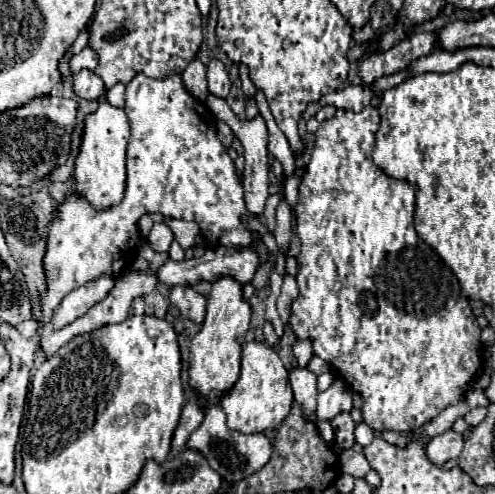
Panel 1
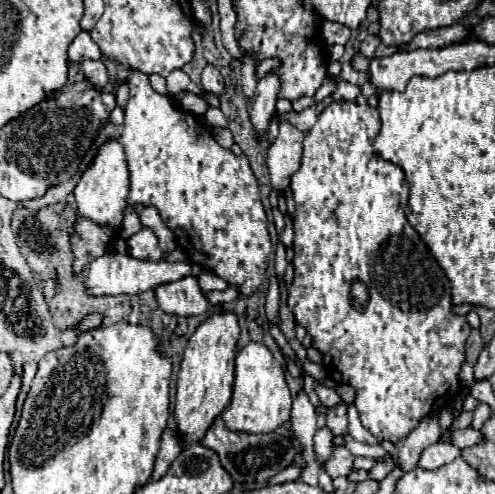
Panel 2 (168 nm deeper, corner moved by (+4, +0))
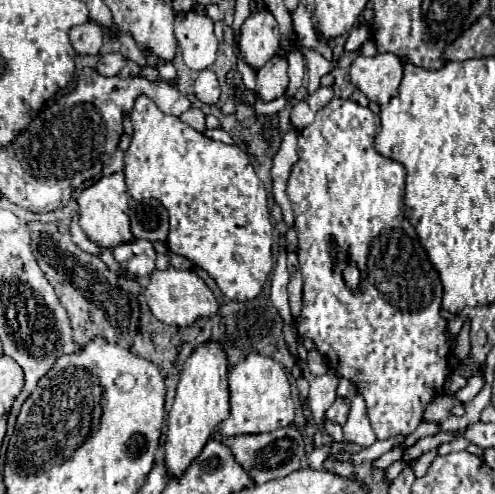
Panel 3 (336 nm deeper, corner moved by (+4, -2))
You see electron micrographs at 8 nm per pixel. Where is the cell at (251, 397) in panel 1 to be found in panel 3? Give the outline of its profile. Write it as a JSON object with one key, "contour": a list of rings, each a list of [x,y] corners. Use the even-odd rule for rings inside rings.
{"contour":[[[252,354],[244,362],[236,364],[228,374],[230,384],[230,416],[218,426],[218,432],[226,438],[240,434],[272,432],[294,420],[294,402],[290,398],[290,382],[272,358]]]}

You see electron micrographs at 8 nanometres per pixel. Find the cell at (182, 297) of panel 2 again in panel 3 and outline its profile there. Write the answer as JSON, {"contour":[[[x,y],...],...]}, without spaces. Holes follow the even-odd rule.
{"contour":[[[168,266],[166,270],[154,270],[144,296],[150,312],[168,326],[190,326],[198,318],[212,318],[218,312],[218,302],[206,282],[192,270],[176,270]]]}

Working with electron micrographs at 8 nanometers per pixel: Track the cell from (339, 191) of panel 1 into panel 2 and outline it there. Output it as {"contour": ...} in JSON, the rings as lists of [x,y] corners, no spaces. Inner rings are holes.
{"contour":[[[332,102],[320,116],[318,122],[314,124],[312,130],[306,132],[304,136],[304,156],[302,156],[302,166],[300,170],[292,176],[292,194],[296,202],[296,212],[294,212],[294,280],[290,286],[288,294],[288,306],[296,316],[296,324],[304,326],[308,334],[312,336],[312,346],[324,356],[322,366],[336,382],[350,384],[356,390],[356,400],[354,406],[360,414],[362,426],[370,430],[376,438],[380,440],[390,440],[398,442],[408,434],[412,428],[418,426],[420,418],[428,414],[436,414],[446,406],[452,406],[454,398],[460,394],[460,368],[466,362],[466,340],[470,334],[470,324],[466,316],[458,316],[452,312],[452,296],[450,296],[450,282],[444,274],[444,270],[438,266],[436,258],[430,254],[428,246],[420,240],[418,232],[408,224],[406,220],[406,206],[408,206],[408,182],[404,180],[404,172],[400,166],[386,162],[384,158],[376,156],[372,150],[372,140],[380,130],[380,118],[378,110],[370,108],[368,104],[352,104],[352,102]]]}

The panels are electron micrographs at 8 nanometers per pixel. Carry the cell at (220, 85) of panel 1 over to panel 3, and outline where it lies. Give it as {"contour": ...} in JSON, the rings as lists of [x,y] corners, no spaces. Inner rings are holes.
{"contour":[[[202,70],[194,82],[194,94],[202,104],[216,104],[220,98],[220,86],[212,70]]]}

